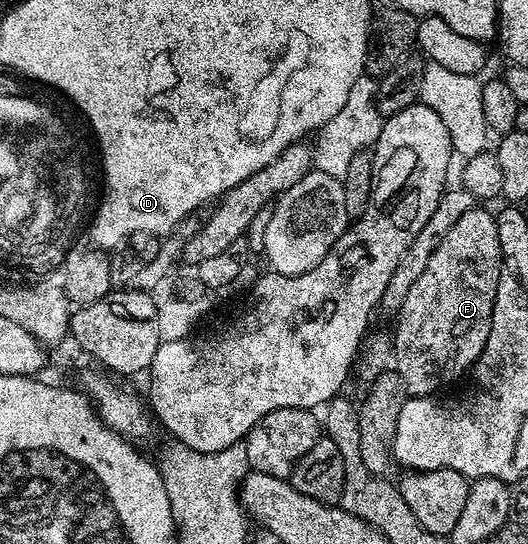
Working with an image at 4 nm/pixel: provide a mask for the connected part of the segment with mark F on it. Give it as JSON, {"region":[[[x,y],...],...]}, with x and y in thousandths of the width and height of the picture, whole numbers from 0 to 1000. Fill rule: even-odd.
{"region":[[[898,381],[890,388],[871,393],[867,410],[860,410],[860,417],[852,417],[852,425],[845,425],[845,432],[837,439],[837,447],[830,447],[830,454],[814,469],[814,483],[807,483],[807,498],[799,498],[799,506],[792,506],[792,520],[784,520],[784,528],[777,528],[777,535],[769,535],[769,550],[761,557],[761,564],[748,577],[750,612],[746,610],[746,684],[761,697],[767,724],[784,730],[809,730],[824,724],[826,715],[833,715],[839,708],[848,708],[854,700],[864,700],[879,684],[892,680],[902,669],[902,662],[913,653],[913,645],[920,638],[920,623],[928,623],[928,594],[932,592],[932,574],[936,572],[936,550],[943,535],[943,513],[947,511],[947,434],[943,432],[943,417],[939,415],[939,401],[928,390]]]}

